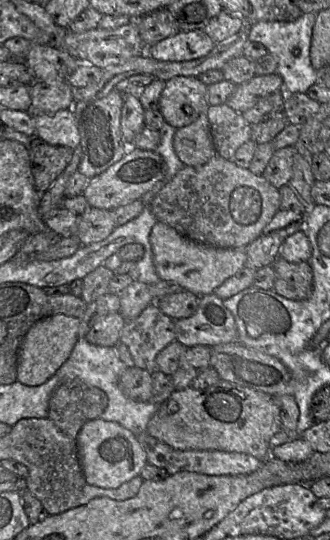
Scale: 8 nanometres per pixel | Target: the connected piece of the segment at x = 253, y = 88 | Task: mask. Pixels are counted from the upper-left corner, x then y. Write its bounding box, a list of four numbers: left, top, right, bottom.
[226,73,283,113]

